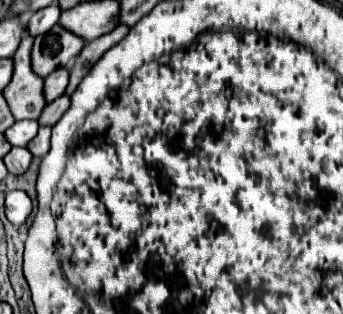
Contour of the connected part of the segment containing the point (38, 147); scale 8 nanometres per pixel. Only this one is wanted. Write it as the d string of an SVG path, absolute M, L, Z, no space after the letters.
M42 125L38 129L38 135L28 143L28 149L34 157L44 157L50 149L50 127L48 125Z

